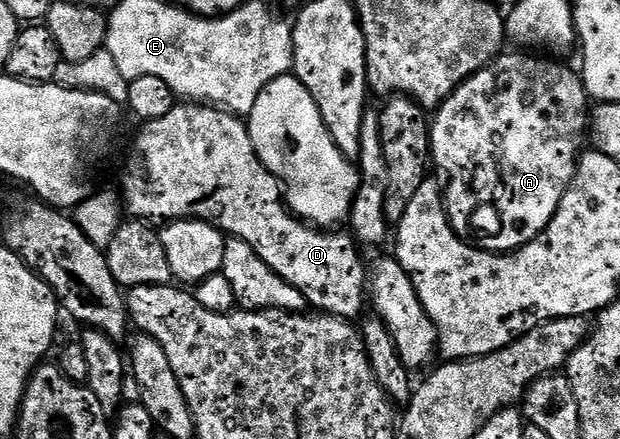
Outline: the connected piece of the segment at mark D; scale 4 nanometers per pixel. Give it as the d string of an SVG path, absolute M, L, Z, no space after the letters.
M181 101L173 106L171 113L142 122L140 127L141 132L133 139L125 172L121 175L119 192L124 210L132 218L142 221L202 219L224 231L226 236L247 241L283 281L295 285L295 289L303 293L310 308L341 319L356 320L361 311L361 294L365 291L365 263L361 260L357 240L341 229L318 229L297 218L285 206L283 188L257 156L244 118L220 107Z

